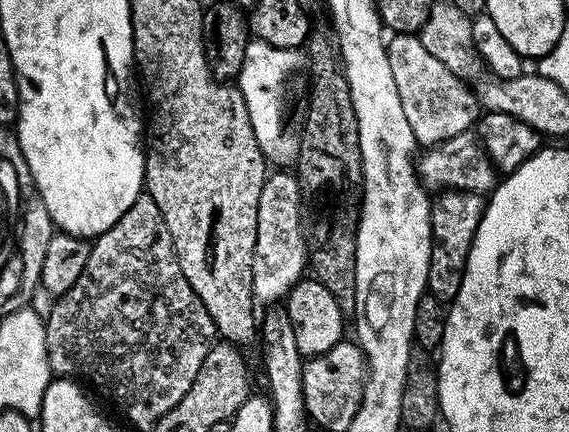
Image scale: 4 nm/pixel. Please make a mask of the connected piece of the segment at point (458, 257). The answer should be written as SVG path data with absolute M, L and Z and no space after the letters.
M442 190L433 197L430 205L432 226L432 254L428 266L426 287L428 292L441 302L452 302L460 294L464 282L468 254L474 245L474 235L480 226L480 218L486 209L483 193L461 190Z

